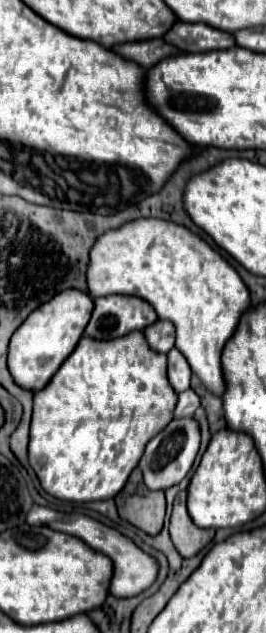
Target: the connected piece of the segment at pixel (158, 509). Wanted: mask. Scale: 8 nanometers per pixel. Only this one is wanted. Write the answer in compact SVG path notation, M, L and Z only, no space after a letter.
M139 468L131 472L125 488L115 496L115 504L121 518L129 520L147 534L157 534L163 528L165 492L149 490L143 484Z

